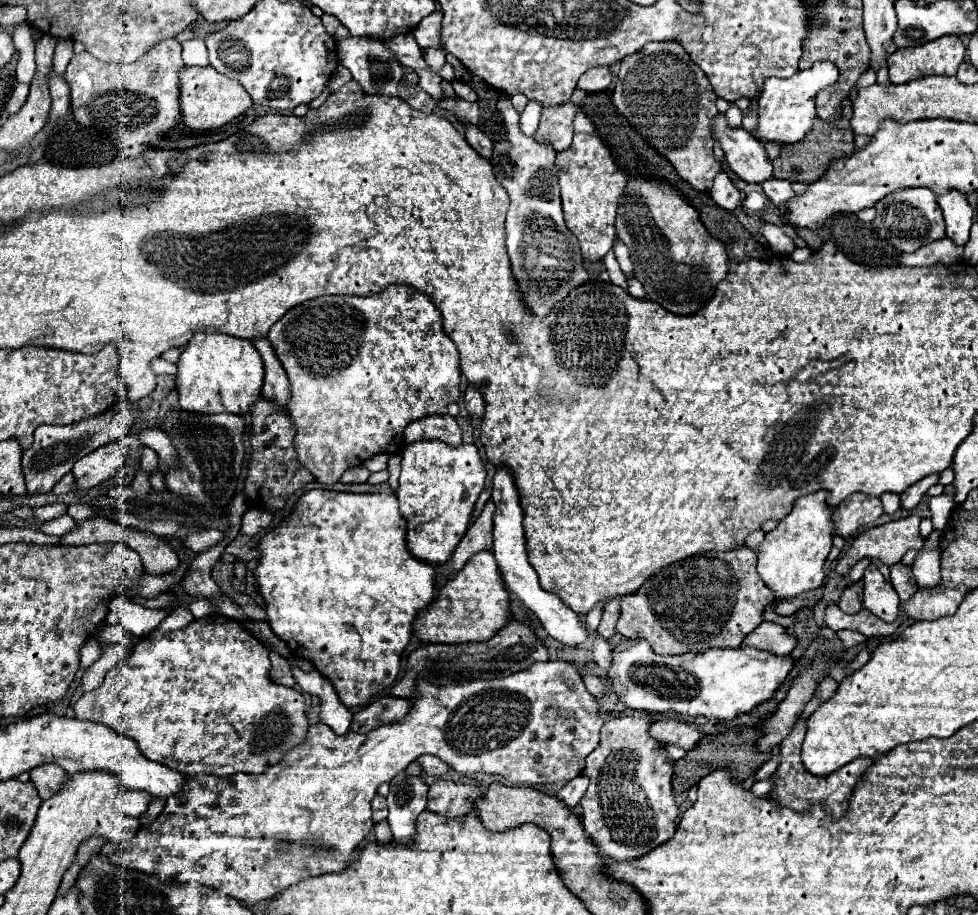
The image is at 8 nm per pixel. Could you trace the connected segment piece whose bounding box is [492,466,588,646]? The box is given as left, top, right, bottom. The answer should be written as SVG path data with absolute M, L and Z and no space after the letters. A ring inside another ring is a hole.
M504 466L496 468L492 500L496 504L496 510L494 510L494 546L492 546L492 550L494 550L496 562L500 566L500 572L502 572L502 578L506 582L506 586L510 588L510 592L514 592L540 618L542 626L546 628L546 632L552 638L560 640L566 646L580 646L582 642L588 640L586 624L558 596L554 596L554 594L550 594L550 592L540 588L538 574L534 572L534 568L530 566L530 562L526 558L526 546L524 546L526 540L524 540L524 526L522 526L524 510L520 506L520 498L518 498L518 488L516 488L514 476Z

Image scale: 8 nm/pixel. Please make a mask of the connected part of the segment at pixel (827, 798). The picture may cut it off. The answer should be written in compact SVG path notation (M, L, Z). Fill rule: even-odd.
M798 716L792 732L786 736L786 740L782 740L780 744L780 756L782 756L782 764L780 768L774 772L776 776L776 784L772 788L772 796L776 798L778 804L792 808L796 812L806 812L806 808L810 808L816 802L822 802L826 810L838 808L838 810L846 810L846 800L852 794L854 784L860 780L862 772L872 764L872 760L852 760L850 764L846 764L846 768L838 768L838 772L832 772L830 776L826 776L826 780L818 780L818 776L810 776L810 772L806 772L806 768L802 768L802 758L800 758L800 744L802 744L802 736L806 734L806 720Z

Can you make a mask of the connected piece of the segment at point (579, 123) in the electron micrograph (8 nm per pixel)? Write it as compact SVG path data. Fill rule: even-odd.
M576 112L574 128L576 128L576 132L594 132L594 126L592 126L592 122L586 118L584 112Z

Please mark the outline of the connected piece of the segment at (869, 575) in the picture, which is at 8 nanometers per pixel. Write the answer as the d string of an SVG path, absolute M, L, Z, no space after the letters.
M870 566L864 572L864 608L882 618L894 622L898 616L900 598L892 588L890 580L880 572L878 566Z

